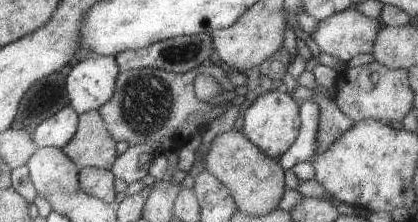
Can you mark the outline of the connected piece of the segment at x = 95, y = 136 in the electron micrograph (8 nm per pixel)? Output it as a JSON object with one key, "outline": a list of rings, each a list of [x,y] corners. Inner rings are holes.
{"outline":[[[89,110],[78,115],[76,132],[61,149],[79,169],[98,167],[108,170],[117,157],[115,144],[100,113]]]}

